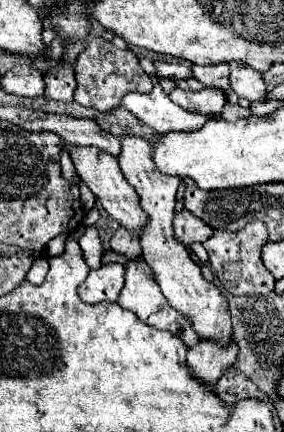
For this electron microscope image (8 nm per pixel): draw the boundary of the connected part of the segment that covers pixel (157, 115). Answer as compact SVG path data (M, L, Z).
M152 77L154 89L146 95L140 93L128 93L122 99L122 107L134 113L140 121L144 121L148 127L156 129L158 133L190 133L194 129L200 129L206 123L204 115L186 111L170 101L170 97L162 91L156 77Z

